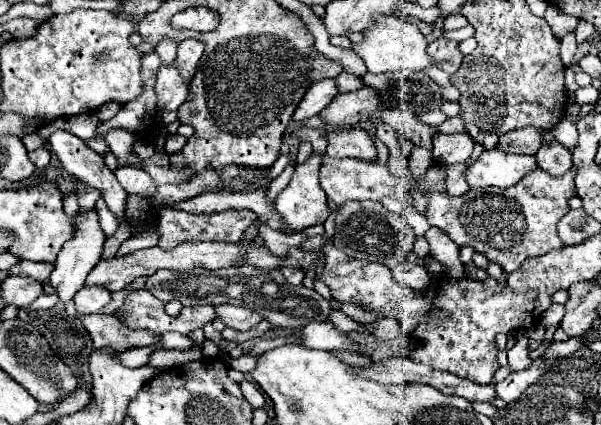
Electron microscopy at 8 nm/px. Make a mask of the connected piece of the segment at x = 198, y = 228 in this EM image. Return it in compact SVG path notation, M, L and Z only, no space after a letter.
M164 207L160 211L160 219L158 219L158 235L160 235L158 247L160 249L174 249L176 245L186 243L186 241L230 241L230 243L236 243L256 219L258 219L258 215L248 211L248 209L242 209L242 211L228 209L222 213L194 215L194 213Z

